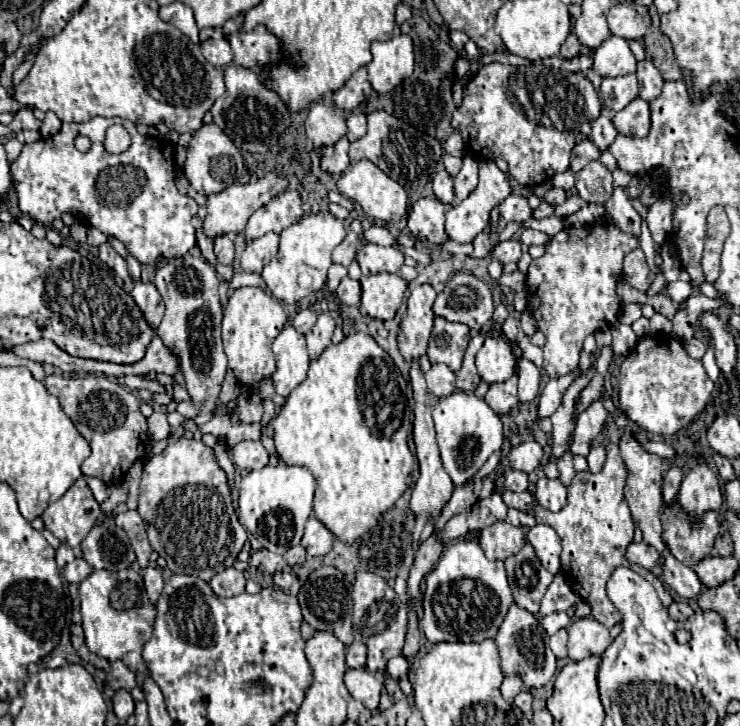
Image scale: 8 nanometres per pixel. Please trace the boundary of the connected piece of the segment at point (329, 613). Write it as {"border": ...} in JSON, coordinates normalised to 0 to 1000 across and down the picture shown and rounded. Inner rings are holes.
{"border":[[[432,781],[416,792],[403,817],[403,831],[408,836],[411,855],[424,869],[446,869],[451,872],[468,891],[478,883],[476,877],[476,822],[468,809],[462,787],[454,781]]]}

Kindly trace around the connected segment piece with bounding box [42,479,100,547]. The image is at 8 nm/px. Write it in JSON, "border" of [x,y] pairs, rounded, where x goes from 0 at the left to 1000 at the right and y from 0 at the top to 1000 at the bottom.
{"border":[[[108,660],[100,665],[76,693],[70,693],[57,715],[65,731],[70,731],[84,748],[103,753],[119,737],[135,709],[135,696],[127,687],[122,671]]]}

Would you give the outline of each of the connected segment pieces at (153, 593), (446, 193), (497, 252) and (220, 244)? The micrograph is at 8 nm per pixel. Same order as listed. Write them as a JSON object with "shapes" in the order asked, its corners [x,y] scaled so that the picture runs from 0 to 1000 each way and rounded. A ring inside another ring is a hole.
{"shapes":[[[[211,781],[195,784],[195,806],[197,806],[203,828],[211,831],[214,822],[216,822],[216,817],[219,817],[219,811],[222,811],[222,798],[219,798],[216,784],[211,784]]],[[[592,233],[586,247],[584,247],[584,255],[586,255],[586,269],[595,280],[614,280],[614,260],[611,260],[611,244],[600,236],[600,233]]],[[[689,329],[689,332],[678,332],[673,337],[668,337],[665,343],[665,354],[676,362],[692,362],[692,360],[700,360],[705,354],[705,343],[703,343],[703,335],[697,329]]],[[[297,324],[289,329],[289,348],[295,362],[311,365],[316,360],[316,329],[314,324]]]]}

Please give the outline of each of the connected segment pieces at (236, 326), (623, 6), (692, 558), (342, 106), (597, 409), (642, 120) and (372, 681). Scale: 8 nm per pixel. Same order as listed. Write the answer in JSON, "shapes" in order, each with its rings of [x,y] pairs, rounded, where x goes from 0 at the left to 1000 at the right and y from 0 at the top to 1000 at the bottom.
{"shapes":[[[[324,395],[308,412],[300,439],[300,472],[308,489],[308,506],[327,533],[343,536],[354,522],[365,522],[373,511],[368,470],[384,453],[386,428],[368,406],[351,395]]],[[[835,4],[822,18],[822,37],[827,48],[841,54],[865,54],[873,43],[868,21],[849,4]]],[[[911,693],[905,698],[895,698],[895,723],[903,759],[919,775],[938,781],[941,775],[946,775],[959,764],[973,720],[970,720],[970,707],[951,707],[949,726],[930,729],[930,718],[924,718],[919,696]]],[[[489,92],[468,112],[468,117],[459,125],[454,125],[449,131],[449,136],[459,153],[470,156],[470,153],[481,150],[484,145],[489,145],[500,131],[503,131],[503,120],[495,106],[495,95]]],[[[811,552],[800,555],[792,566],[781,569],[778,591],[773,596],[773,610],[770,610],[770,627],[773,629],[776,627],[786,627],[786,629],[795,627],[800,607],[814,594],[814,585],[816,585],[819,577],[822,577],[822,569],[819,569],[819,563],[814,561]]],[[[868,134],[854,136],[841,153],[830,158],[830,175],[835,183],[851,186],[851,189],[873,189],[878,178],[878,150],[876,142]]],[[[470,921],[465,930],[465,941],[473,957],[486,966],[495,977],[508,977],[514,966],[516,941],[497,921]]]]}

